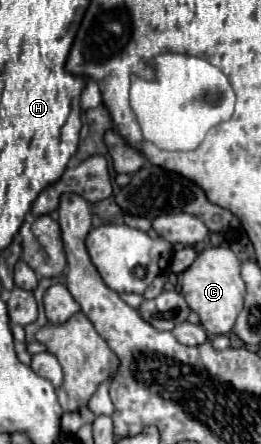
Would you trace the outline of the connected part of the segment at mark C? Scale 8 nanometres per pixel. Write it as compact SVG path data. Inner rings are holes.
M209 247L197 255L197 259L179 277L181 293L187 305L199 315L203 329L209 335L225 335L233 329L245 299L245 281L241 277L241 261L231 249Z

